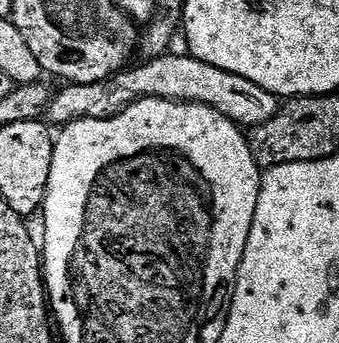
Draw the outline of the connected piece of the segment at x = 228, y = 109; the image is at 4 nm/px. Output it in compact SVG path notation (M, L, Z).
M167 52L157 58L148 58L142 61L144 63L141 66L125 68L111 78L94 84L61 85L61 90L57 89L48 101L47 121L53 127L63 128L83 118L113 118L140 98L206 104L222 112L241 128L266 124L266 120L270 120L280 110L281 99L266 92L266 88L258 88L258 84L253 84L251 80L234 76L234 72L222 72L222 68L214 68L214 64L206 64L187 52L174 53Z

